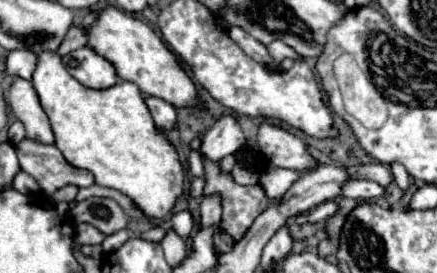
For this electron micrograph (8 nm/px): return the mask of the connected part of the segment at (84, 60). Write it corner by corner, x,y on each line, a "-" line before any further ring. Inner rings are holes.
84,46
66,56
68,72
88,88
110,88
118,82
116,68
106,58
98,56
92,48

